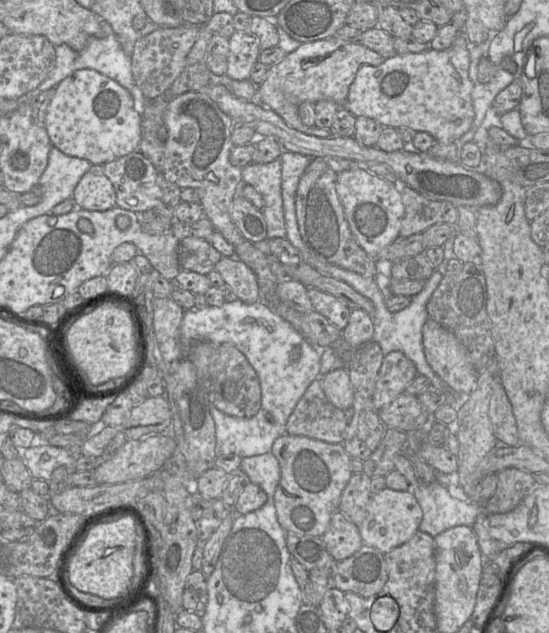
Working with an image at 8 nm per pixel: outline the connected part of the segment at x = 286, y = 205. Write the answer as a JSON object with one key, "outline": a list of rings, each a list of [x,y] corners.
{"outline":[[[286,150],[281,153],[279,158],[282,169],[281,191],[286,239],[302,253],[306,263],[309,258],[321,260],[304,243],[299,232],[295,209],[295,196],[299,180],[311,163],[312,158]]]}

